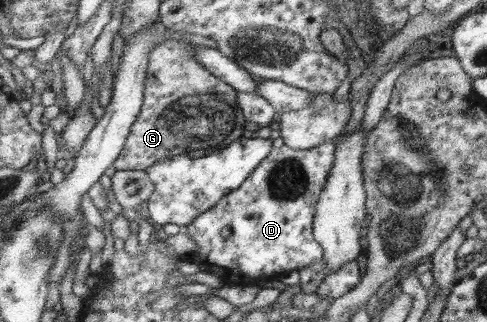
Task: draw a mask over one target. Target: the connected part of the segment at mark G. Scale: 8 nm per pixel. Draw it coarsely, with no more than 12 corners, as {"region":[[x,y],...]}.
{"region":[[188,40],[150,51],[116,170],[242,137],[235,89]]}

